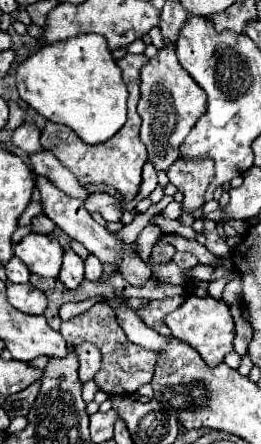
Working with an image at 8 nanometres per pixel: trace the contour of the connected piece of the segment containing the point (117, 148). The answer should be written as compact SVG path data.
M127 53L121 61L117 61L117 65L123 71L123 79L127 83L127 91L129 91L127 105L129 105L129 109L127 109L125 125L109 141L97 143L97 145L87 145L69 127L61 127L61 125L55 125L55 123L47 123L43 133L41 133L43 149L49 149L61 161L61 165L65 165L79 179L81 185L109 185L117 193L121 193L125 203L135 199L135 195L139 191L139 185L141 185L141 169L143 169L143 165L147 161L145 145L139 141L141 117L137 115L139 83L141 83L139 73L141 73L141 67L145 63L147 63L145 55L131 55L131 53Z

